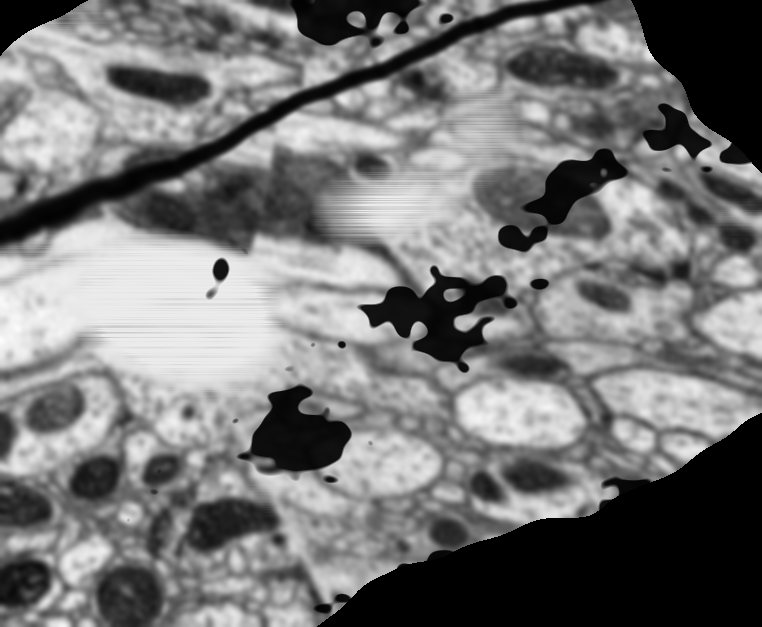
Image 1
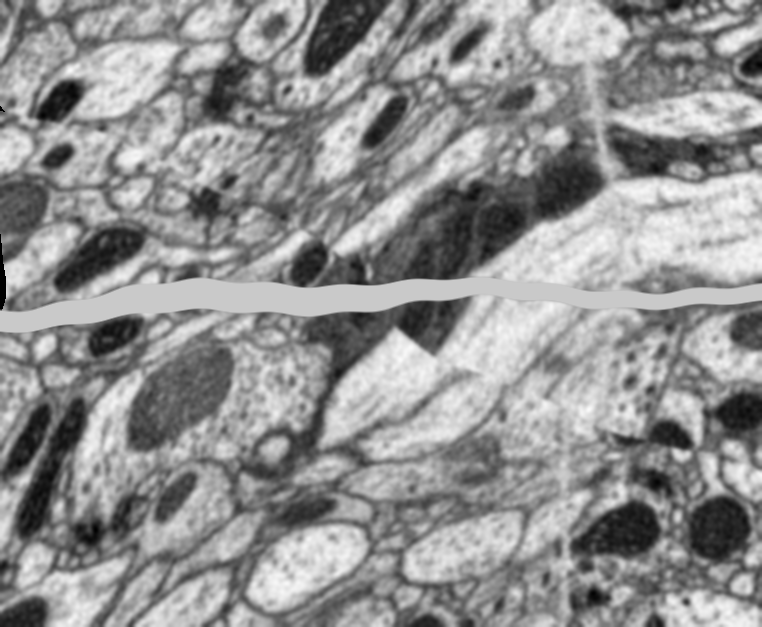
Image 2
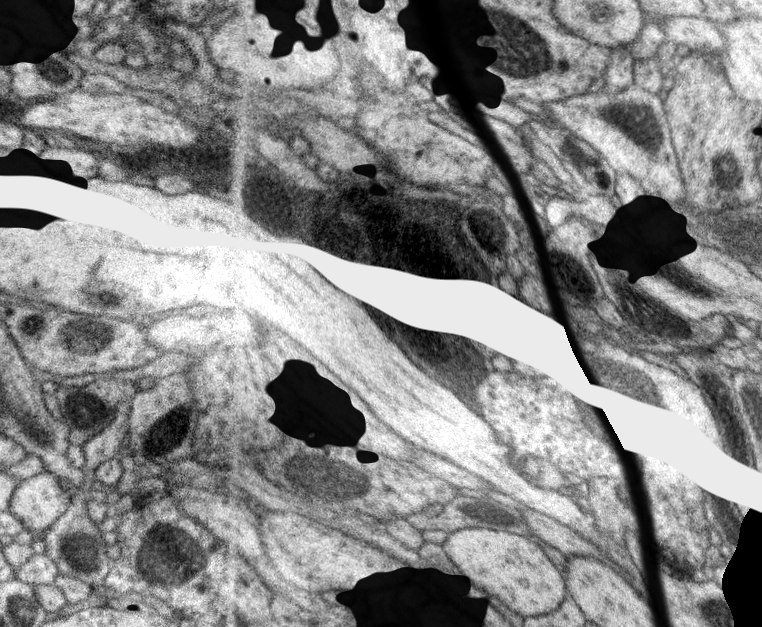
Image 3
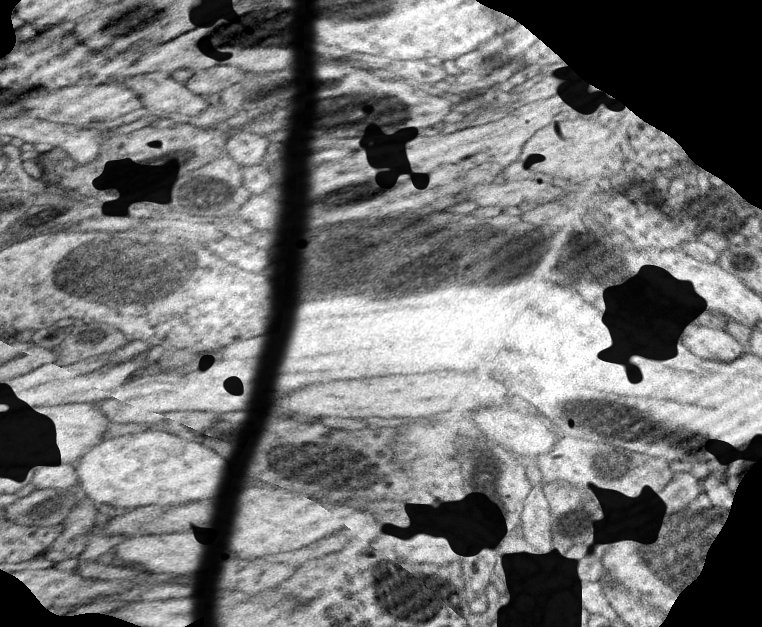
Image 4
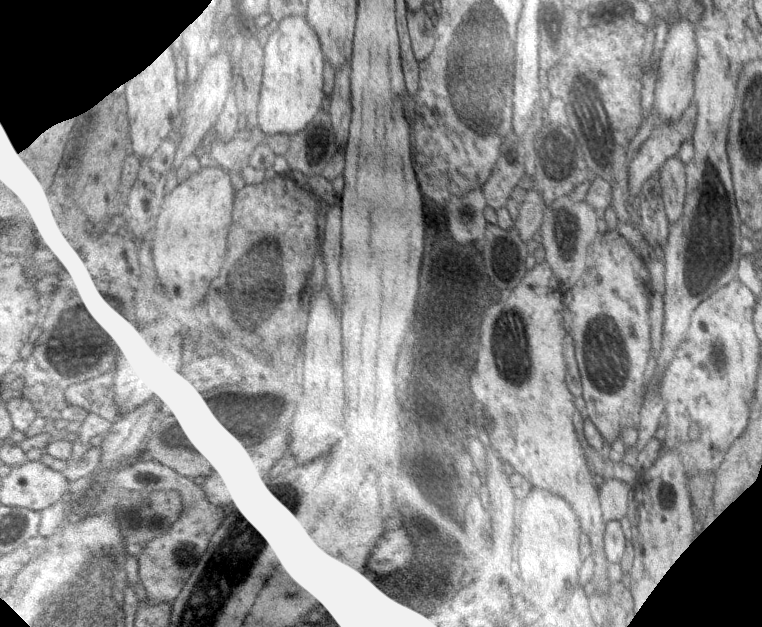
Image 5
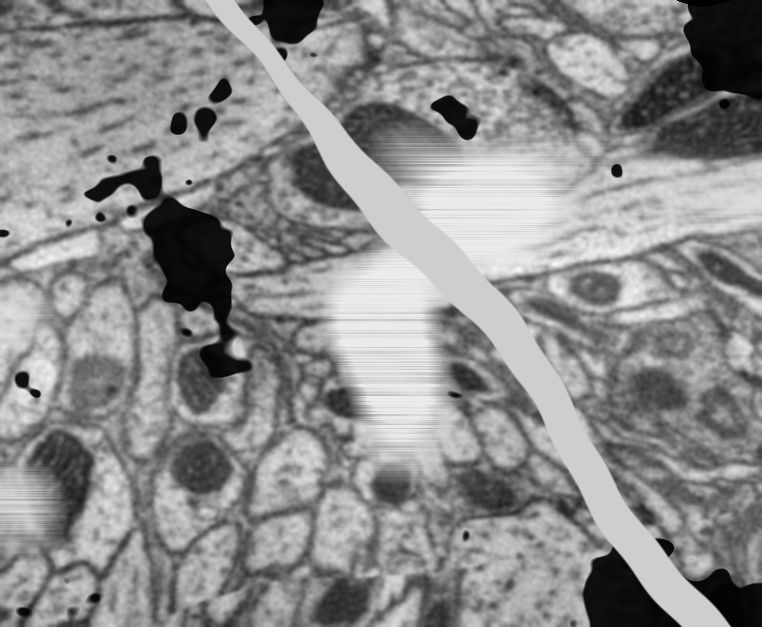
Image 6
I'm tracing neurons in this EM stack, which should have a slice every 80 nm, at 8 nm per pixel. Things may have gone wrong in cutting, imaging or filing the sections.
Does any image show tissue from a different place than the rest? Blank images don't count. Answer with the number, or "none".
6

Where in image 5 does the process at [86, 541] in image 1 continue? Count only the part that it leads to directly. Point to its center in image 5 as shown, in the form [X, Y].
[34, 486]

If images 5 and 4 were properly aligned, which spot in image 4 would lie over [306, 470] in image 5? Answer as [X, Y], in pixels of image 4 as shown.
[532, 393]

